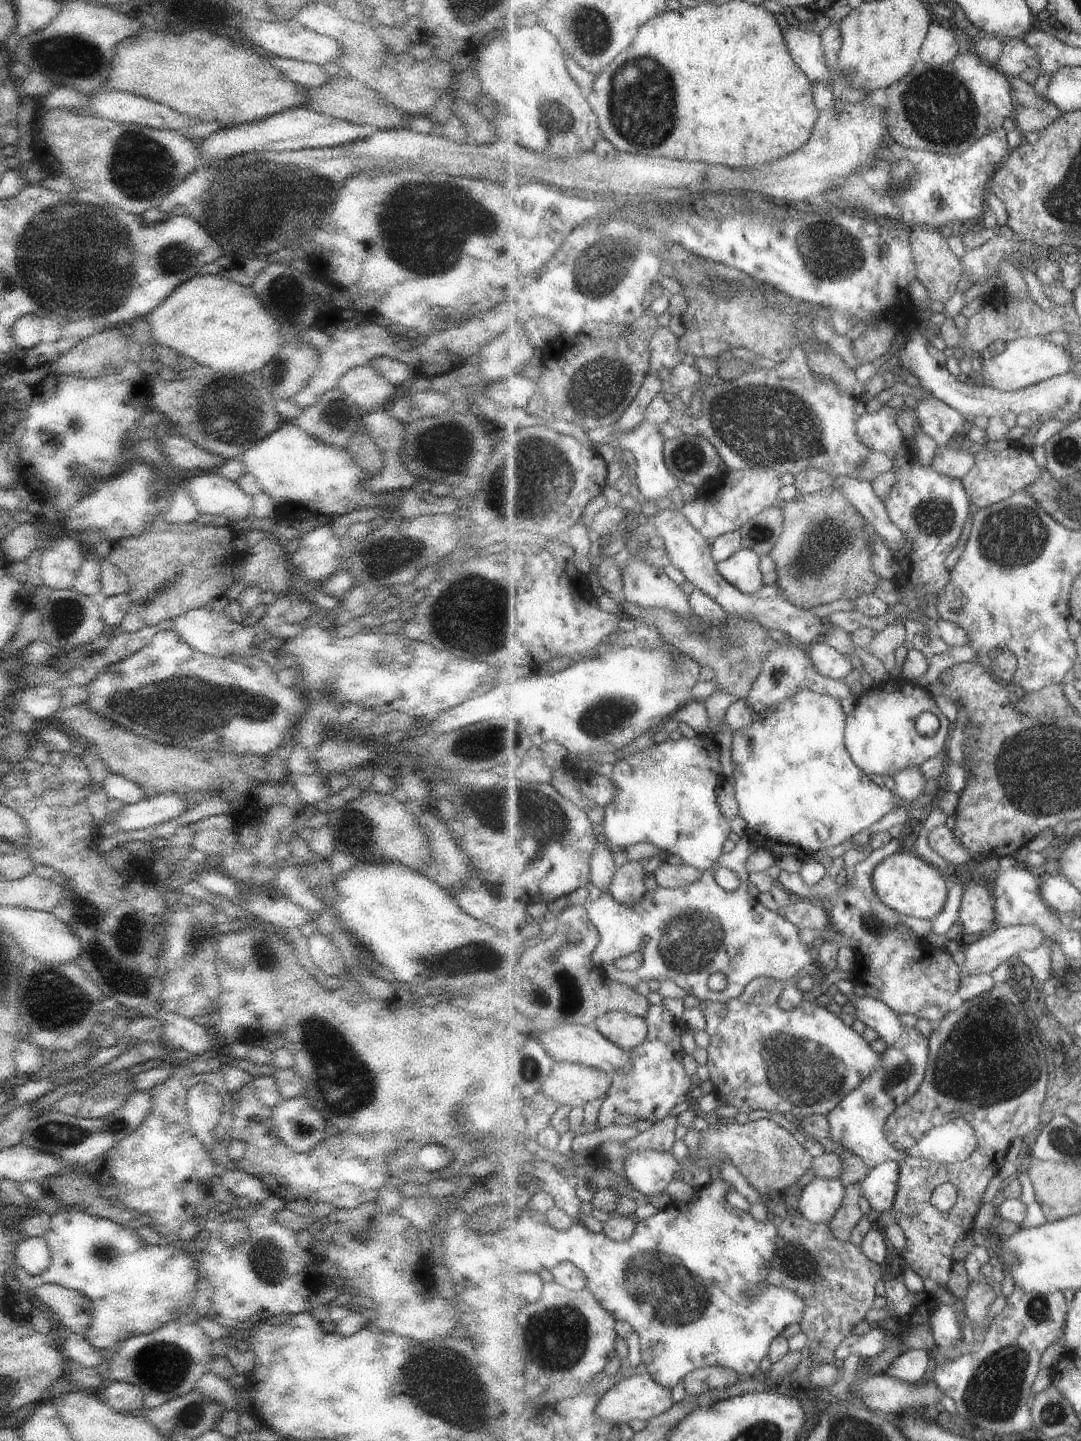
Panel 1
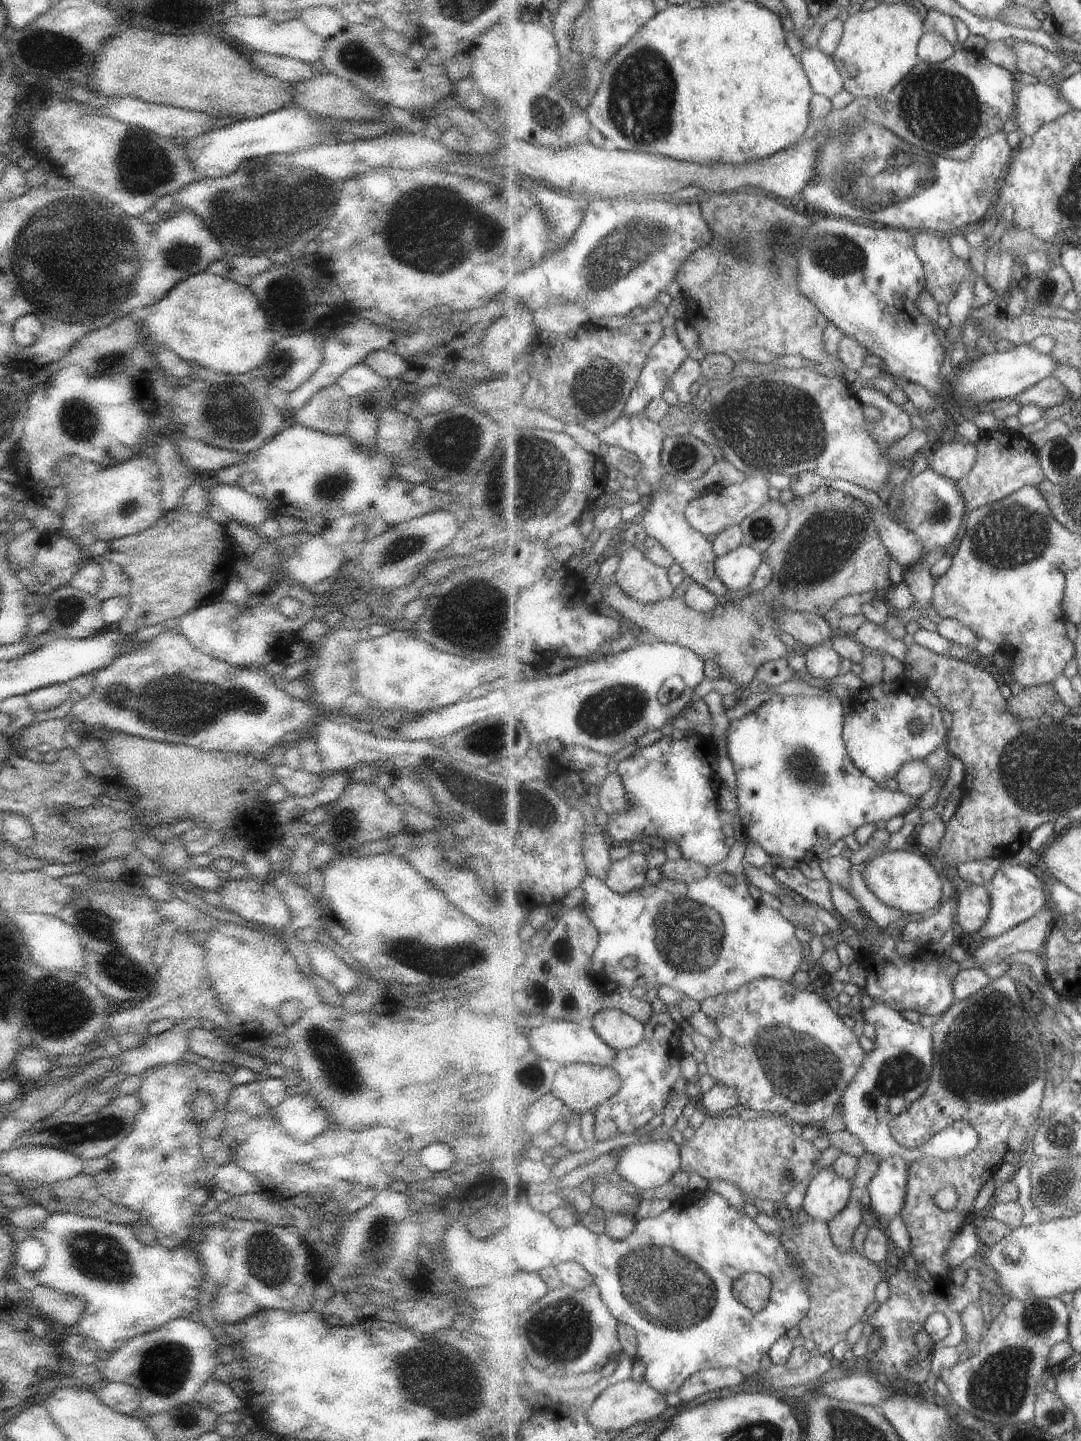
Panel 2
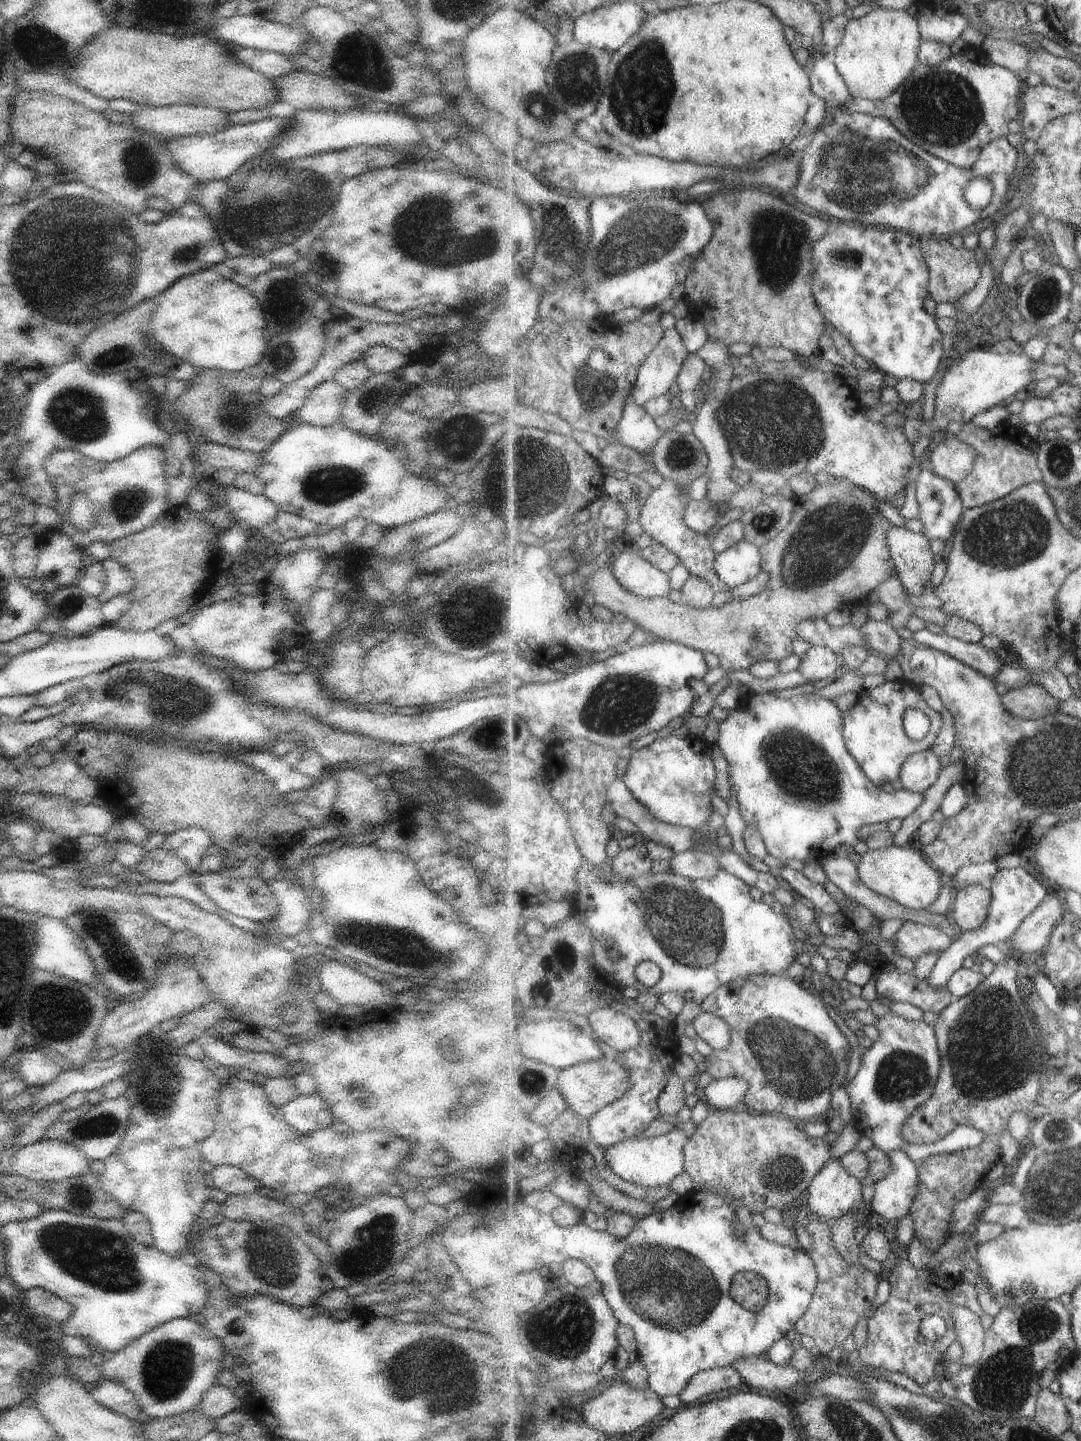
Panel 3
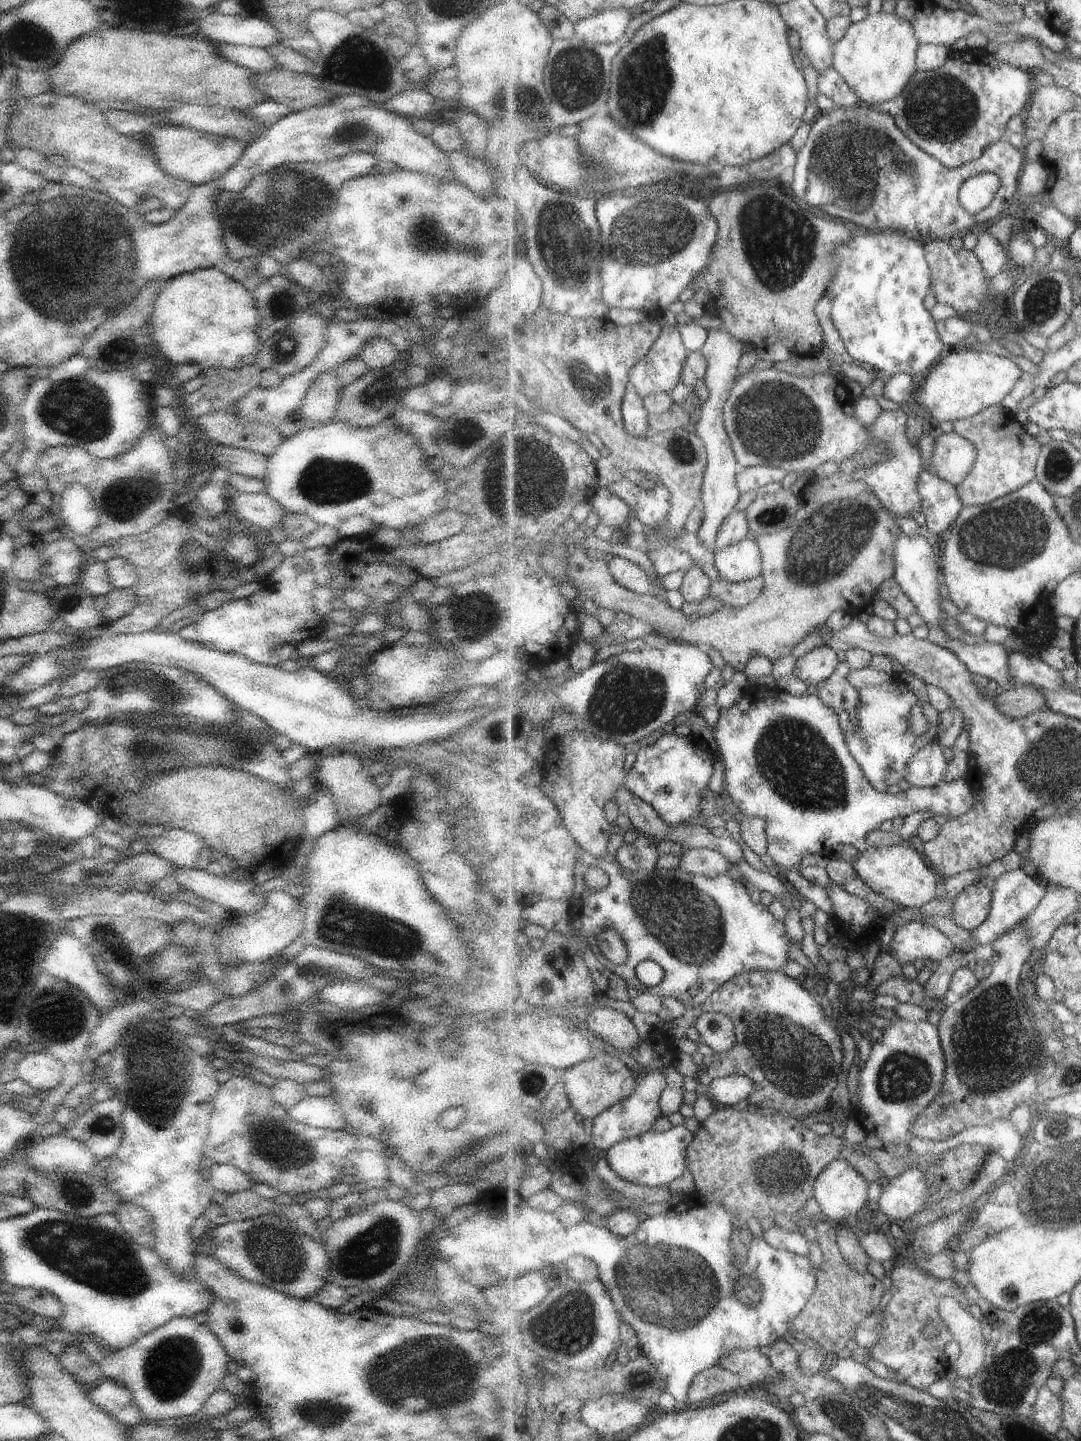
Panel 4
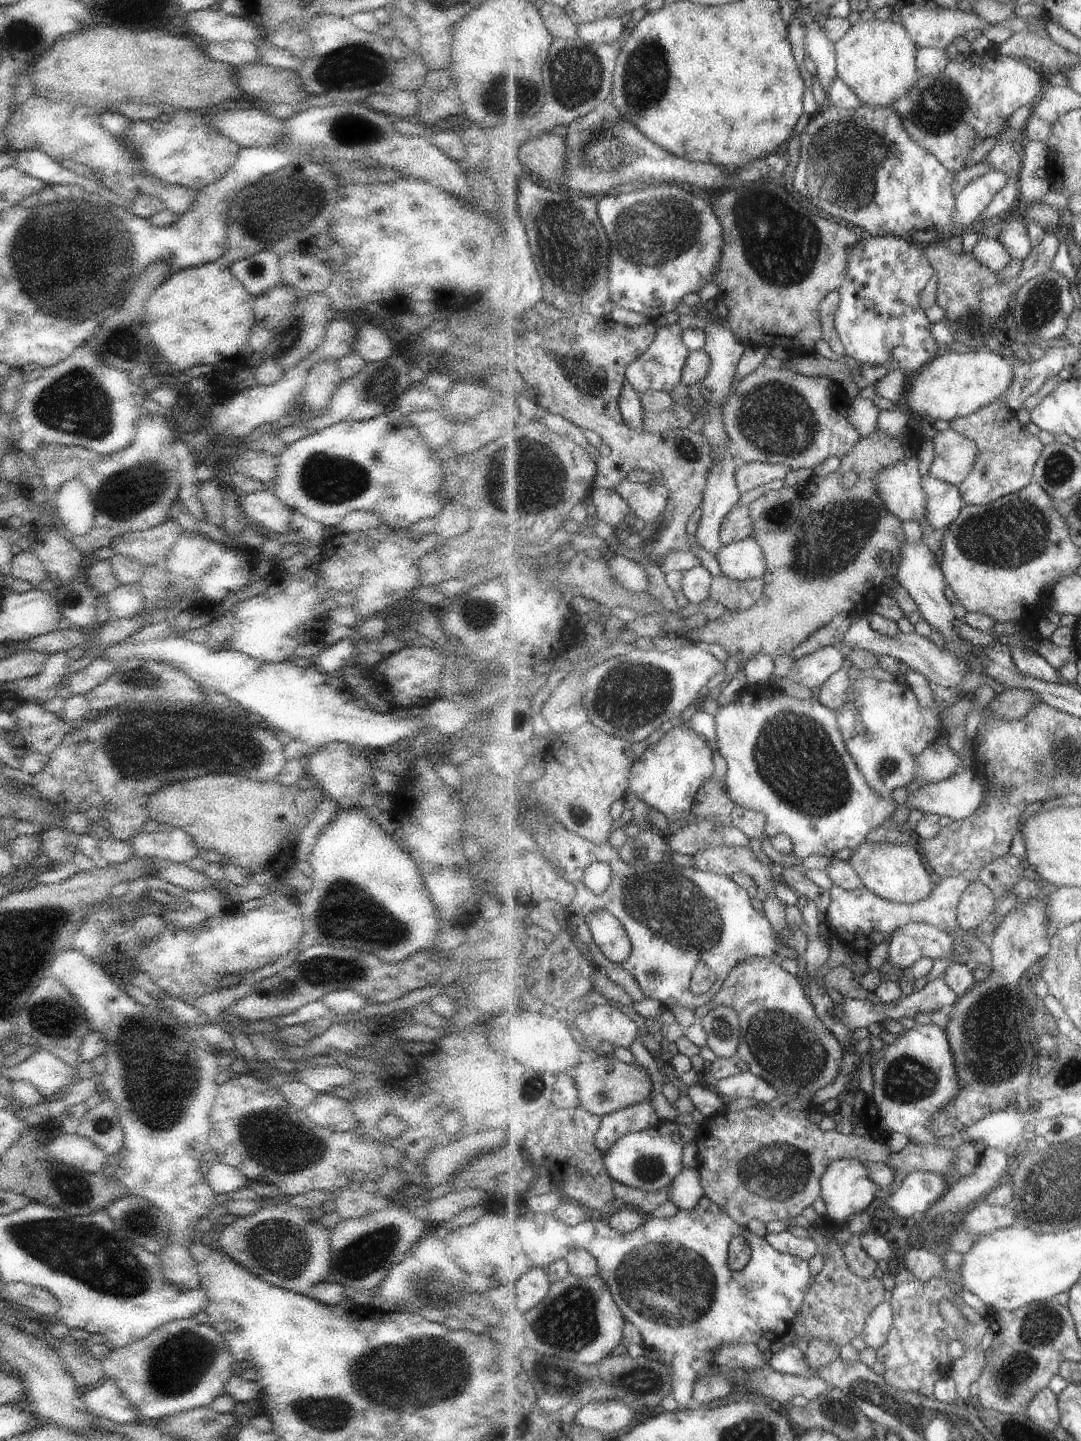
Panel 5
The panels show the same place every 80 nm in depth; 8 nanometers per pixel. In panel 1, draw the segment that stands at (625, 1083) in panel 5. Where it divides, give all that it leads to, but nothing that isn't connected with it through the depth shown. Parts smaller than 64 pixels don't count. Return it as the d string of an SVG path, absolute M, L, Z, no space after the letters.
M558 1061L541 1093L571 1108L585 1106L597 1100L613 1087L613 1076L604 1070L569 1061Z

